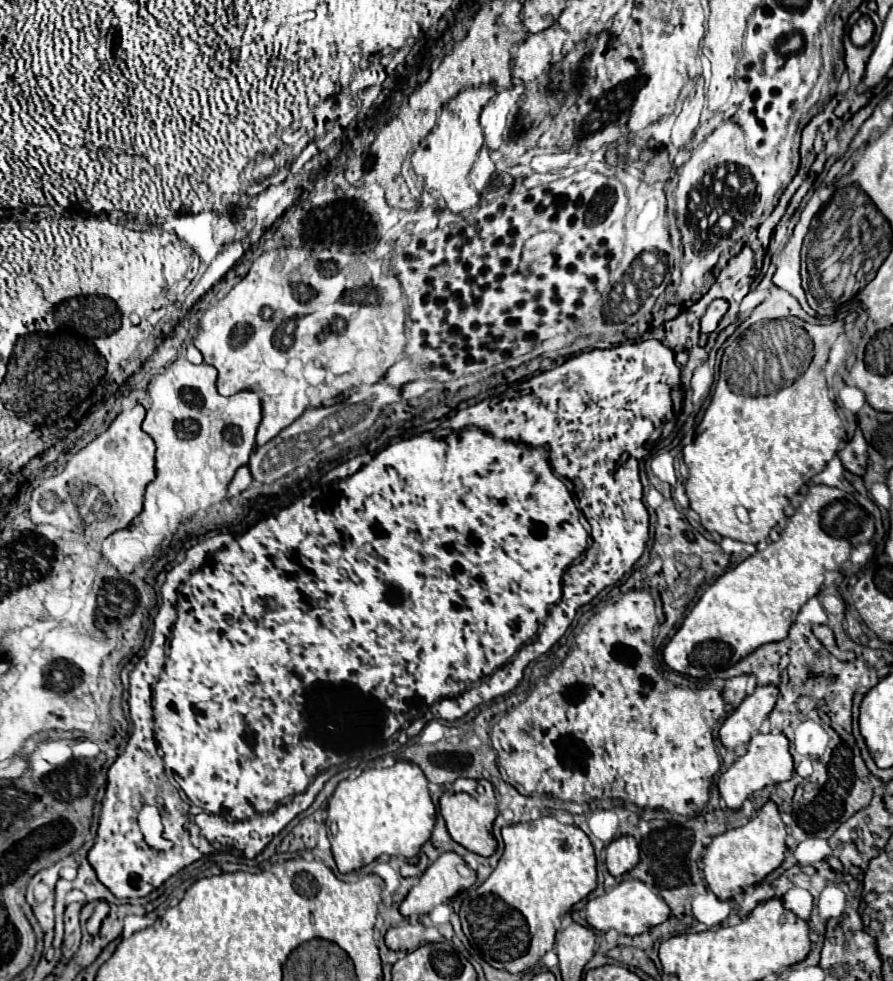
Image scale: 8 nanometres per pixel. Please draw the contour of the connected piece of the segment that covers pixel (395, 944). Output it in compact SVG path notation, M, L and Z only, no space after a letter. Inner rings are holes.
M406 923L398 927L390 927L386 933L386 945L392 951L414 951L422 945L422 923Z

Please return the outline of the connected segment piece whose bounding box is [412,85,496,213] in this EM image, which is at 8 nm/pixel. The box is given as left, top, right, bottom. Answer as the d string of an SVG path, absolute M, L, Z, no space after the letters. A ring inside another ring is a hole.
M490 85L470 87L470 89L460 91L454 99L450 99L444 105L442 115L436 121L436 127L430 131L430 135L426 135L420 141L418 149L412 153L414 171L424 177L428 187L442 193L446 207L452 213L464 213L480 203L480 195L476 193L476 189L470 189L470 185L468 185L468 173L478 157L478 151L484 145L484 135L482 135L478 117L480 117L482 107L494 95L496 95L496 91Z

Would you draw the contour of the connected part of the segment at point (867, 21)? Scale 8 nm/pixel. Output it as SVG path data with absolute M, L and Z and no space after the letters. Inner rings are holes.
M868 15L860 17L856 21L856 25L852 27L852 31L850 31L850 39L856 47L864 47L872 39L872 35L874 35L874 23Z

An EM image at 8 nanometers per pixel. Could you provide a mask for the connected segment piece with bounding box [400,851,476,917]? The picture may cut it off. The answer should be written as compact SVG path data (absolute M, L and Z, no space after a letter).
M442 853L420 877L418 885L410 889L406 899L400 905L400 913L404 917L410 915L426 915L436 905L448 903L458 891L468 889L476 875L462 877L458 873L458 865L464 865L464 859L458 853Z

